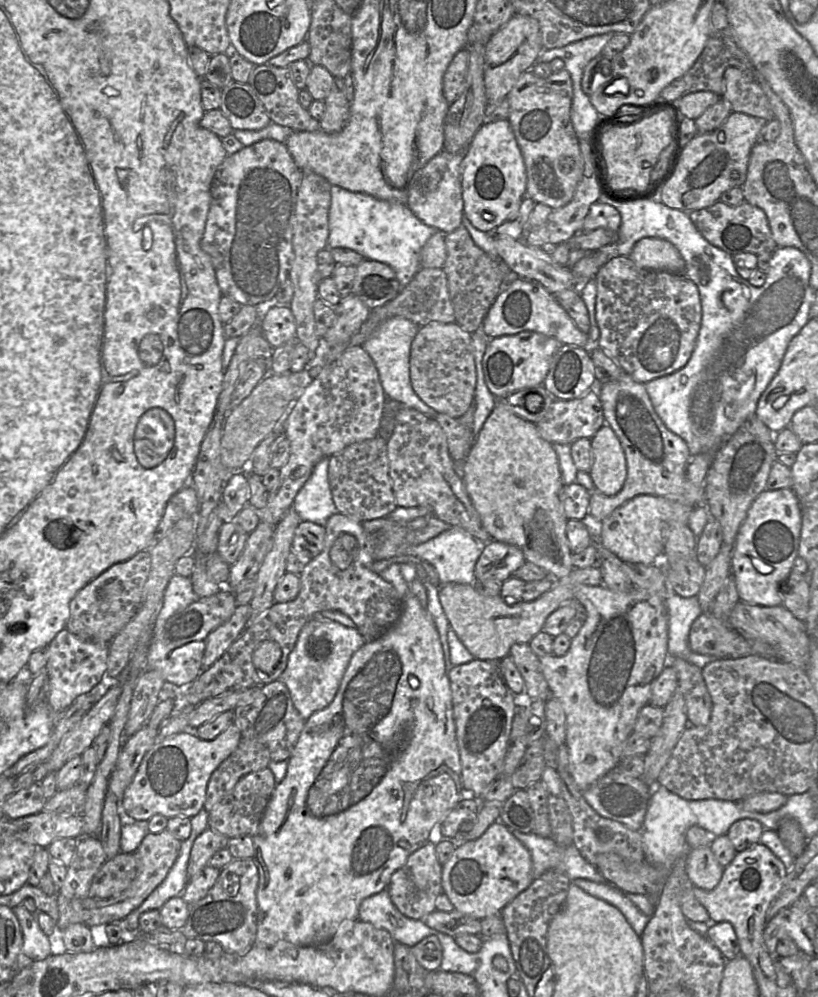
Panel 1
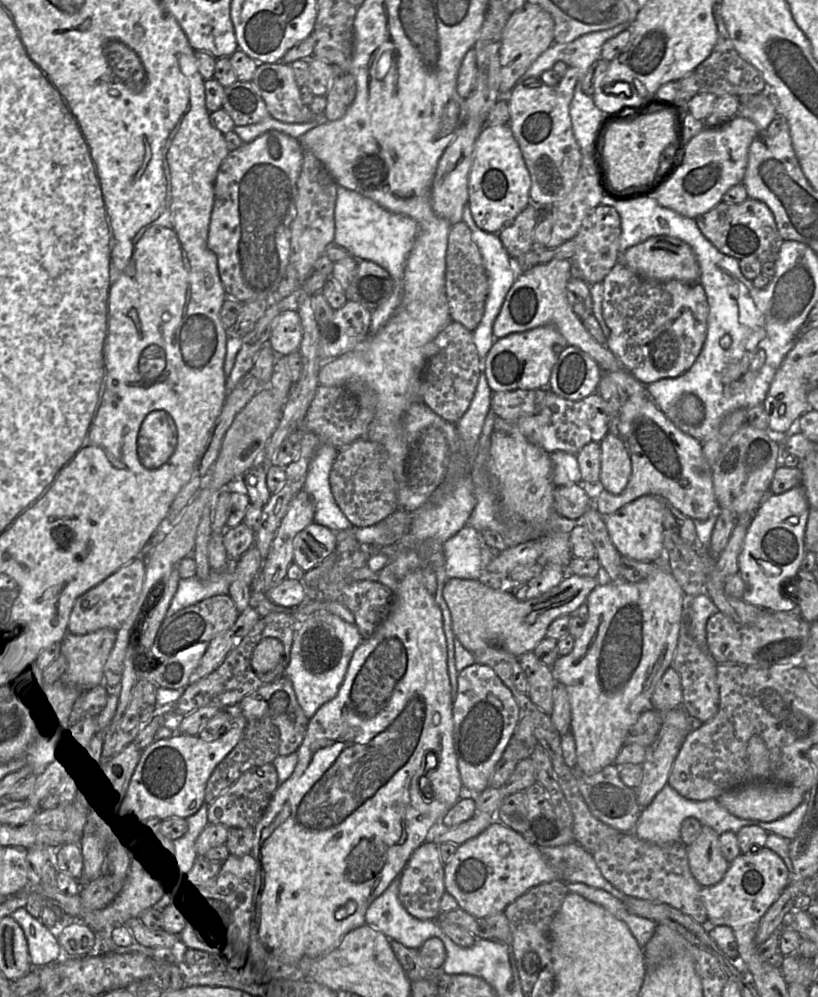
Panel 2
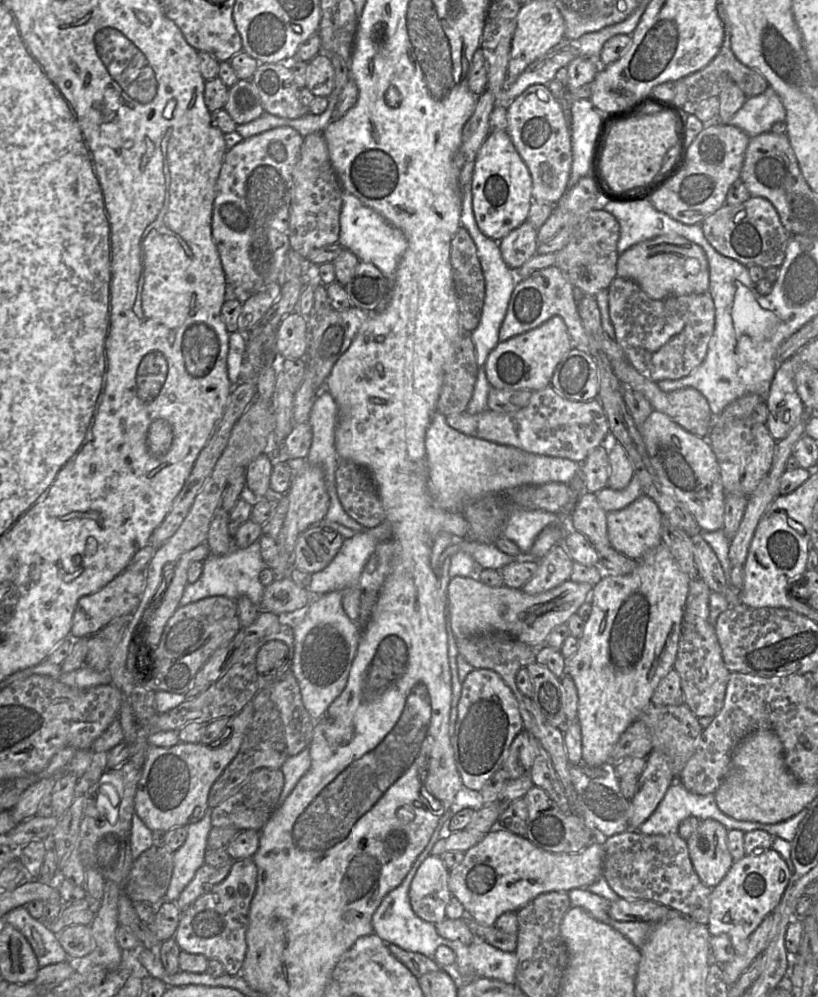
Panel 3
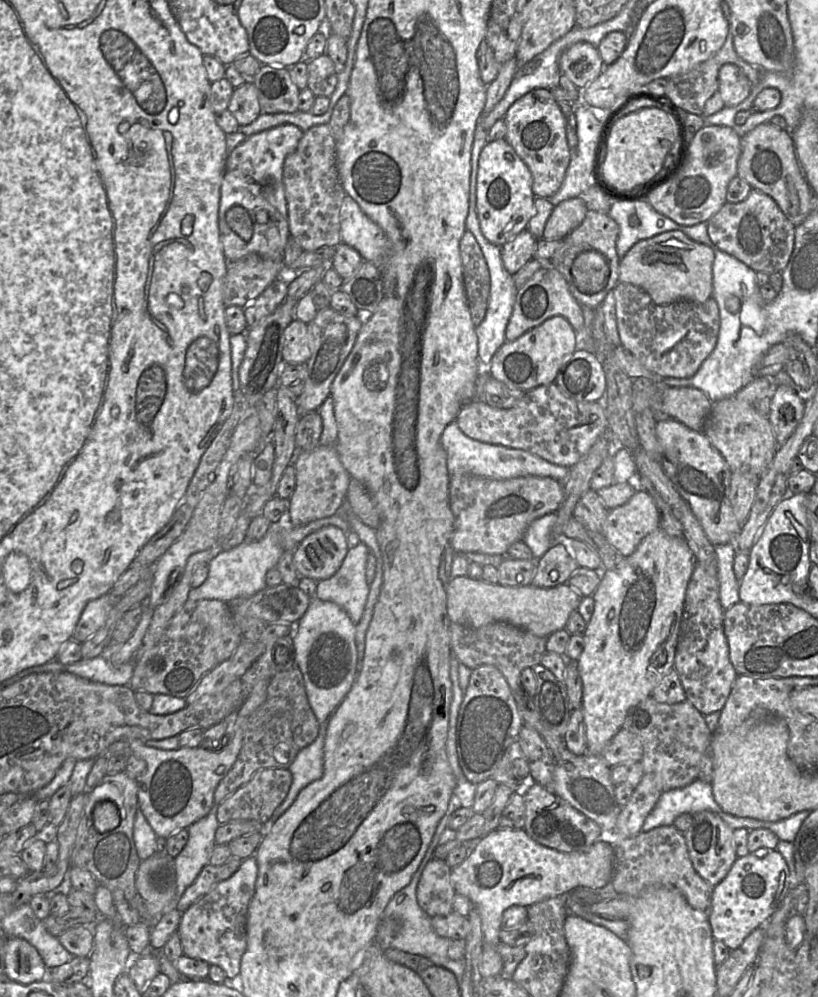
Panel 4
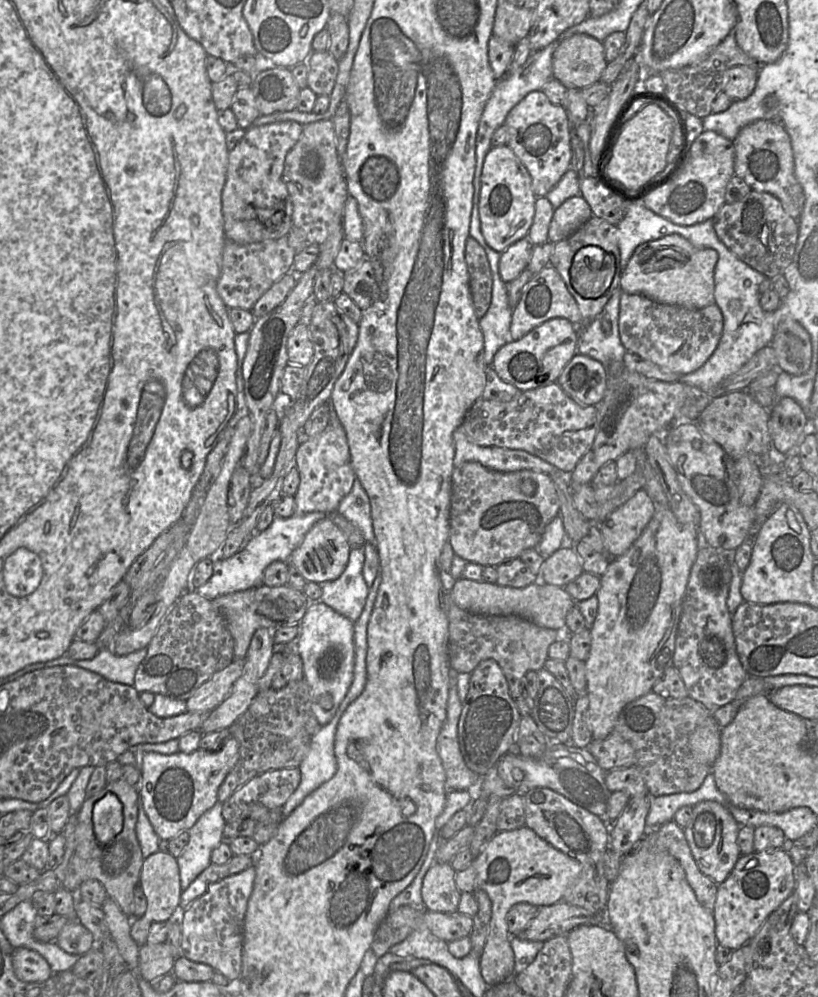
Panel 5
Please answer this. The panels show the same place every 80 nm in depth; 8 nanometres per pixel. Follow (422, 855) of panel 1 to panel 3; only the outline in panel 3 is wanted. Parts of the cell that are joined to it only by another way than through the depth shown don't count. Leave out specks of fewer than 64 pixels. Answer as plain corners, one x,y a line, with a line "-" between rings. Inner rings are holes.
429,855
419,866
409,888
414,913
437,924
446,918
446,906
452,893
448,885
449,869
441,856

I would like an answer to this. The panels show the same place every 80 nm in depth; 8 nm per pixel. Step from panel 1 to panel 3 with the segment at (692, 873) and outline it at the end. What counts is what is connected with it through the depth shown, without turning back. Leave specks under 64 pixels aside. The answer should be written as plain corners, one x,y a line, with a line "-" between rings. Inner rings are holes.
700,821
695,832
686,840
689,857
700,880
709,888
717,886
730,870
734,859
727,848
728,830
718,821

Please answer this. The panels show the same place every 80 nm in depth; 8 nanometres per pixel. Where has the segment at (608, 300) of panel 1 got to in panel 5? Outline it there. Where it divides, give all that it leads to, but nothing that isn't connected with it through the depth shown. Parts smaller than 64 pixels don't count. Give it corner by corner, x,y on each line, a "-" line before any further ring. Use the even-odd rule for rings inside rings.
623,292
619,334
627,351
681,376
695,372
716,350
723,331
723,315
713,303
701,309
665,305
641,294

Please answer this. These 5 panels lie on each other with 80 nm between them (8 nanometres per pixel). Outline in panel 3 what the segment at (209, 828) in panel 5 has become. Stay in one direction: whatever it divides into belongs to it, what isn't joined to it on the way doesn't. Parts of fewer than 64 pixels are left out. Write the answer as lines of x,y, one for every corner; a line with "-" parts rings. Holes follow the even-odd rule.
208,806
204,817
187,826
188,835
183,845
173,853
173,871
165,900
177,901
181,892
194,878
196,871
205,863
208,851
207,838
211,828
212,808

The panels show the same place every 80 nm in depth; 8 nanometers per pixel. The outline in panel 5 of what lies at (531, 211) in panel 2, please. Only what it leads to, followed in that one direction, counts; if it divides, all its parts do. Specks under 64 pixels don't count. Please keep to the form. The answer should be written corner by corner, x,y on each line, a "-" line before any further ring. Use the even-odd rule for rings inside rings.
524,237
511,244
501,253
499,273
501,279
509,284
527,268
534,245
528,237

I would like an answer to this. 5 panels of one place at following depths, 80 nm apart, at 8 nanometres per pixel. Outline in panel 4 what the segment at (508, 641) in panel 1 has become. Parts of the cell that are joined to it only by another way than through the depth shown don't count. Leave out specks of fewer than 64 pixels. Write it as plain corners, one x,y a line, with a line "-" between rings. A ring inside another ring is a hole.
466,576
452,578
446,589
447,612
452,623
471,628
479,628
493,622
506,622
522,628
535,636
547,638
554,632
565,629
569,616
578,609
582,597
568,583
554,588
539,588
532,584
522,587
490,584
482,579
475,580

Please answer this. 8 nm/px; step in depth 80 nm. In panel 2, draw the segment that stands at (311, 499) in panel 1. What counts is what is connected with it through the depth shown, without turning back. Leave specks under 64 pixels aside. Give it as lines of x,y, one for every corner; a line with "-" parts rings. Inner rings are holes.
323,443
312,458
303,490
314,504
314,522
334,532
353,528
337,505
329,482
330,472
337,456
337,448

